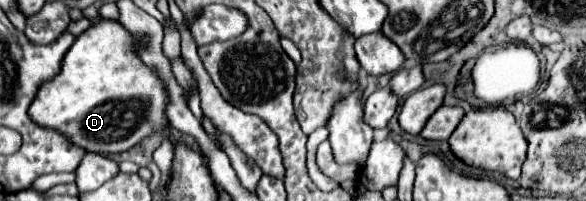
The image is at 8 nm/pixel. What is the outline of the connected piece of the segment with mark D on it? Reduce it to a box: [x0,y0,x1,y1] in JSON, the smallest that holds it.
[29,20,169,152]

